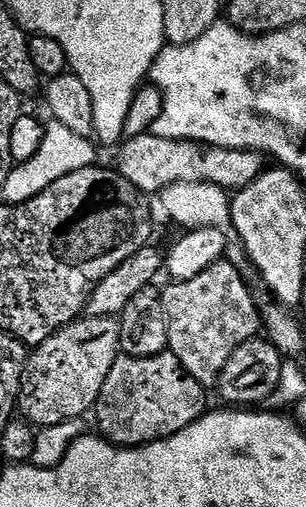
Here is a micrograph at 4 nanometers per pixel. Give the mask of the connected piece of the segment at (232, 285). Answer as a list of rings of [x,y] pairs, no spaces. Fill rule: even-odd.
[[[228,259],[216,261],[207,271],[197,275],[195,279],[187,281],[173,281],[169,286],[161,289],[161,302],[167,319],[169,332],[168,352],[176,355],[179,363],[192,377],[206,387],[216,386],[223,367],[227,367],[227,359],[235,355],[239,347],[248,341],[254,340],[263,329],[263,313],[253,302],[249,289],[245,286],[245,277],[242,270]]]

